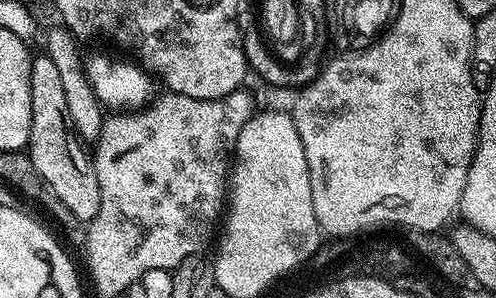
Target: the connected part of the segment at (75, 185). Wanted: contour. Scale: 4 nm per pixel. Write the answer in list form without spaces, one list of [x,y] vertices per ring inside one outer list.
[[[44,54],[33,56],[31,66],[31,134],[27,151],[35,170],[55,190],[55,198],[75,214],[78,222],[88,222],[99,214],[99,178],[93,169],[90,153],[85,152],[77,131],[73,129],[71,114],[67,114],[67,93],[63,91],[63,77],[51,58]]]

